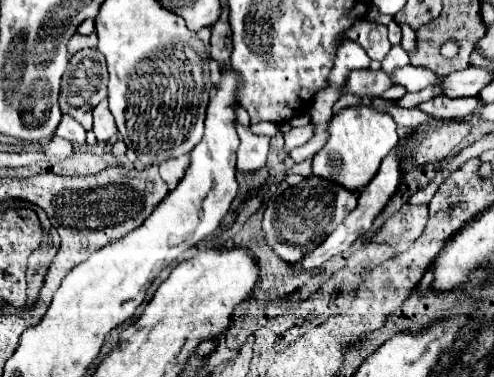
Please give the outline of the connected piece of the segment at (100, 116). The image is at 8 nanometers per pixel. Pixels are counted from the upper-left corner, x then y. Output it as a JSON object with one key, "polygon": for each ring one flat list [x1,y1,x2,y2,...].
{"polygon":[[102,100,96,108,94,108,94,134,96,138,102,140,110,140,116,134,116,124,114,124,114,116,108,110,108,102]]}

